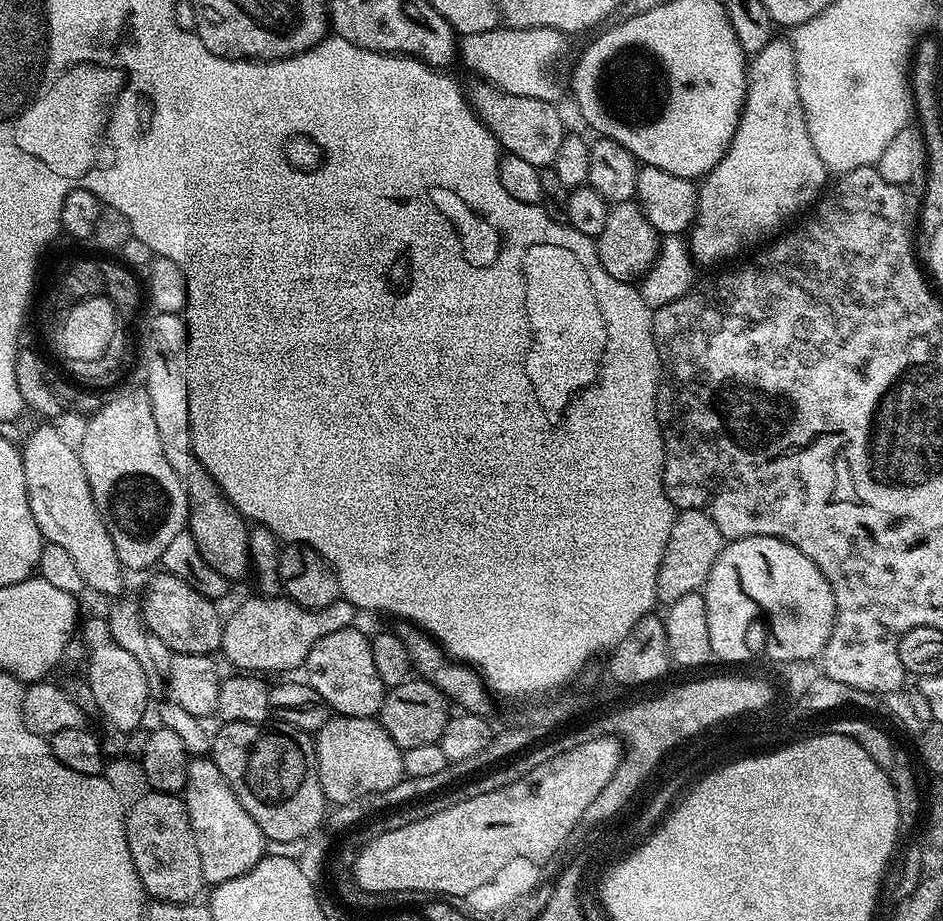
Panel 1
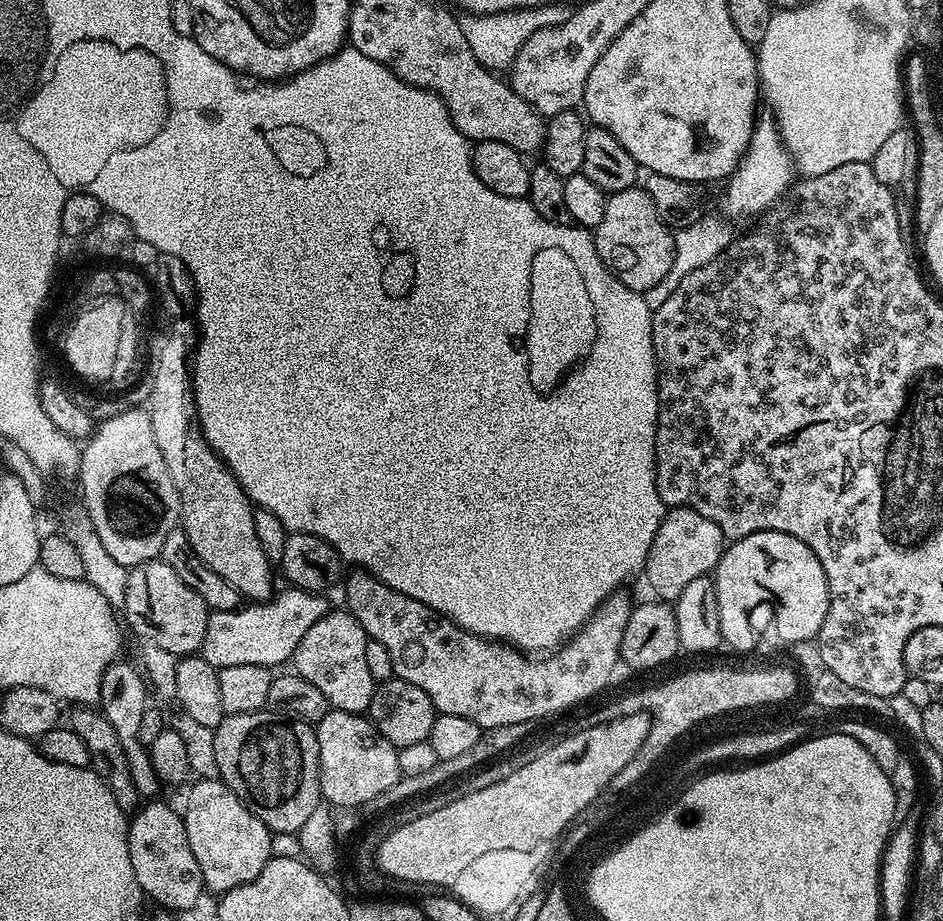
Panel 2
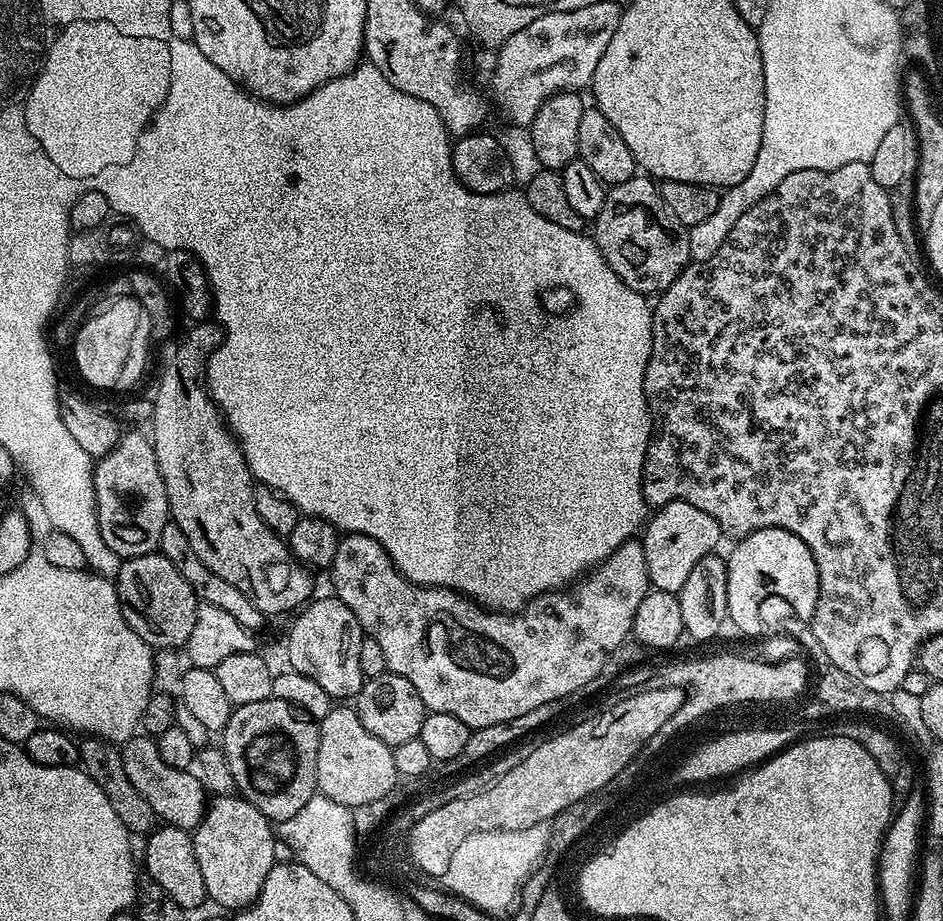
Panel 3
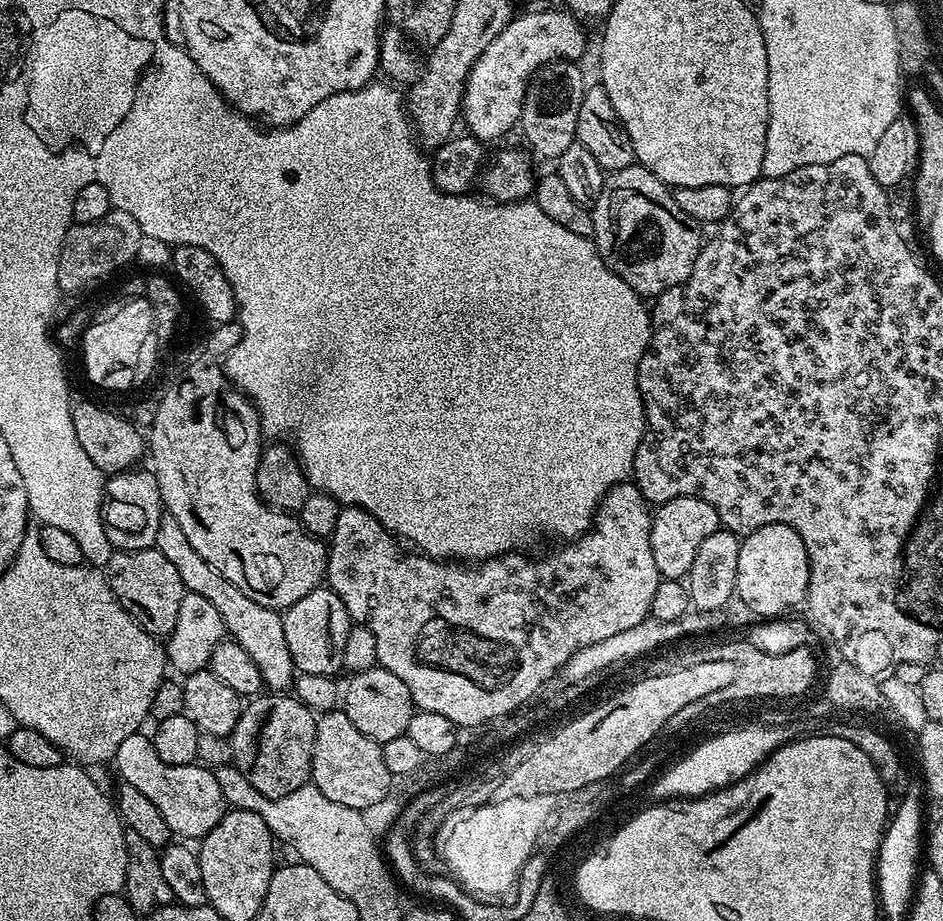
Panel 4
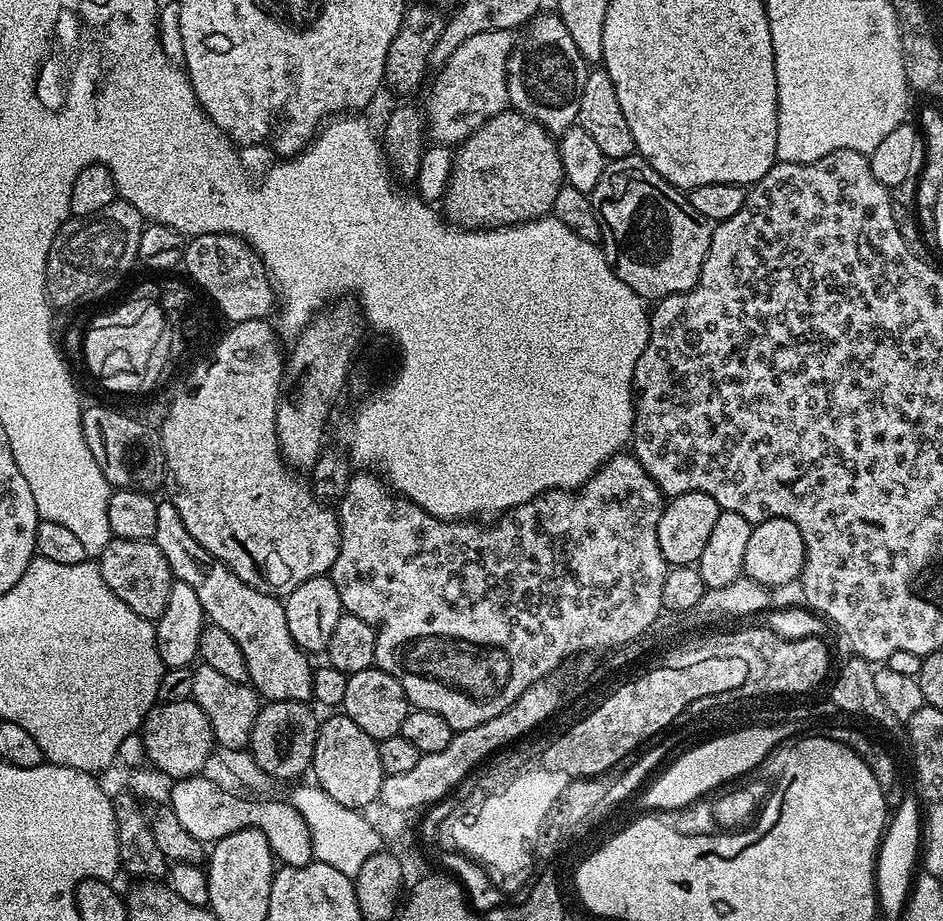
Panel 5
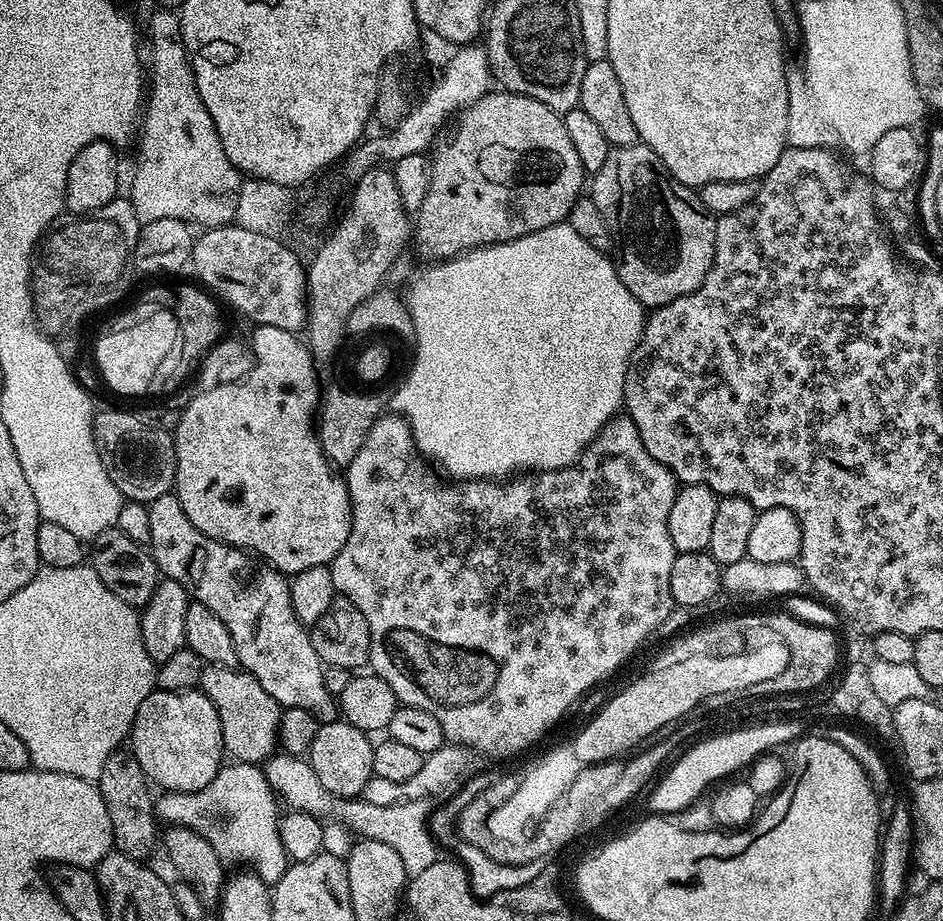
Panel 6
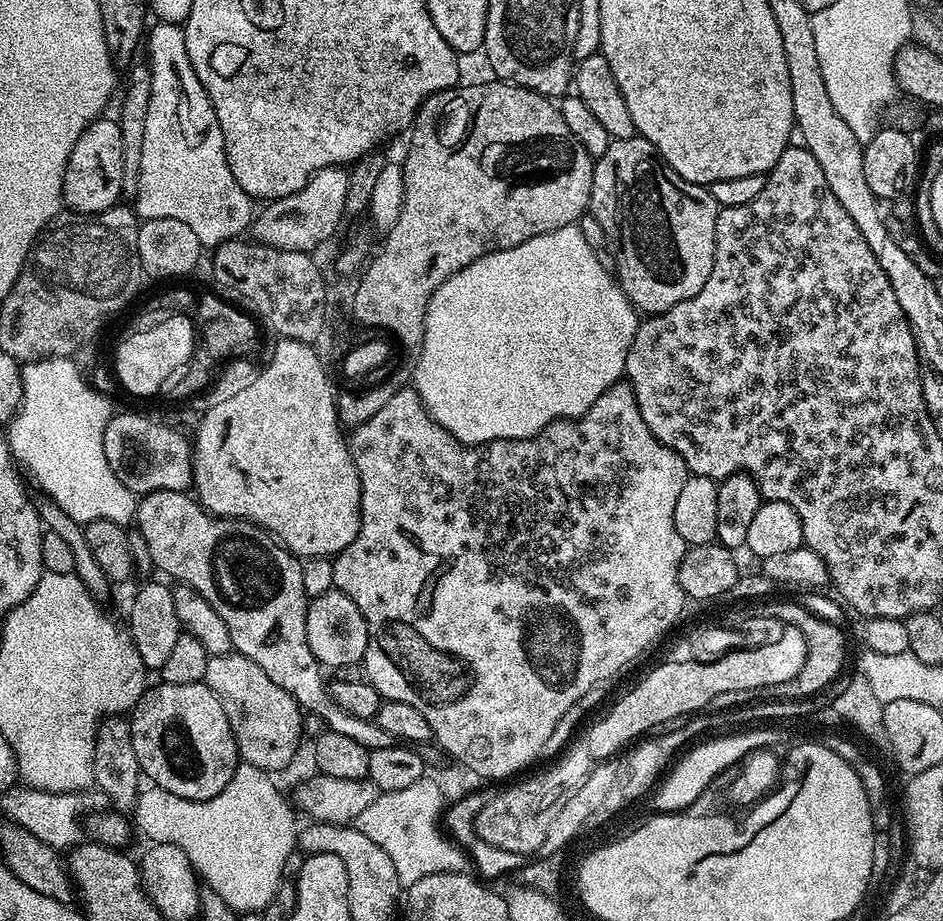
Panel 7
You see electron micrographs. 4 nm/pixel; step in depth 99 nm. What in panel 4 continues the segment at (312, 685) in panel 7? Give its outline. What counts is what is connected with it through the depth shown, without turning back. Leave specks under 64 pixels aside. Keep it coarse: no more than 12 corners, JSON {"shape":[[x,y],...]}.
{"shape":[[161,515],[154,546],[185,589],[218,610],[265,689],[297,671],[281,613],[258,606]]}

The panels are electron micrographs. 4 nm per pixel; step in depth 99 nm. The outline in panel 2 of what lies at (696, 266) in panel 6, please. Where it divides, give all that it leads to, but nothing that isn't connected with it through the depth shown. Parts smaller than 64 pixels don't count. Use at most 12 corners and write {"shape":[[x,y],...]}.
{"shape":[[642,186],[613,192],[594,230],[615,276],[643,293],[674,262],[674,232]]}

